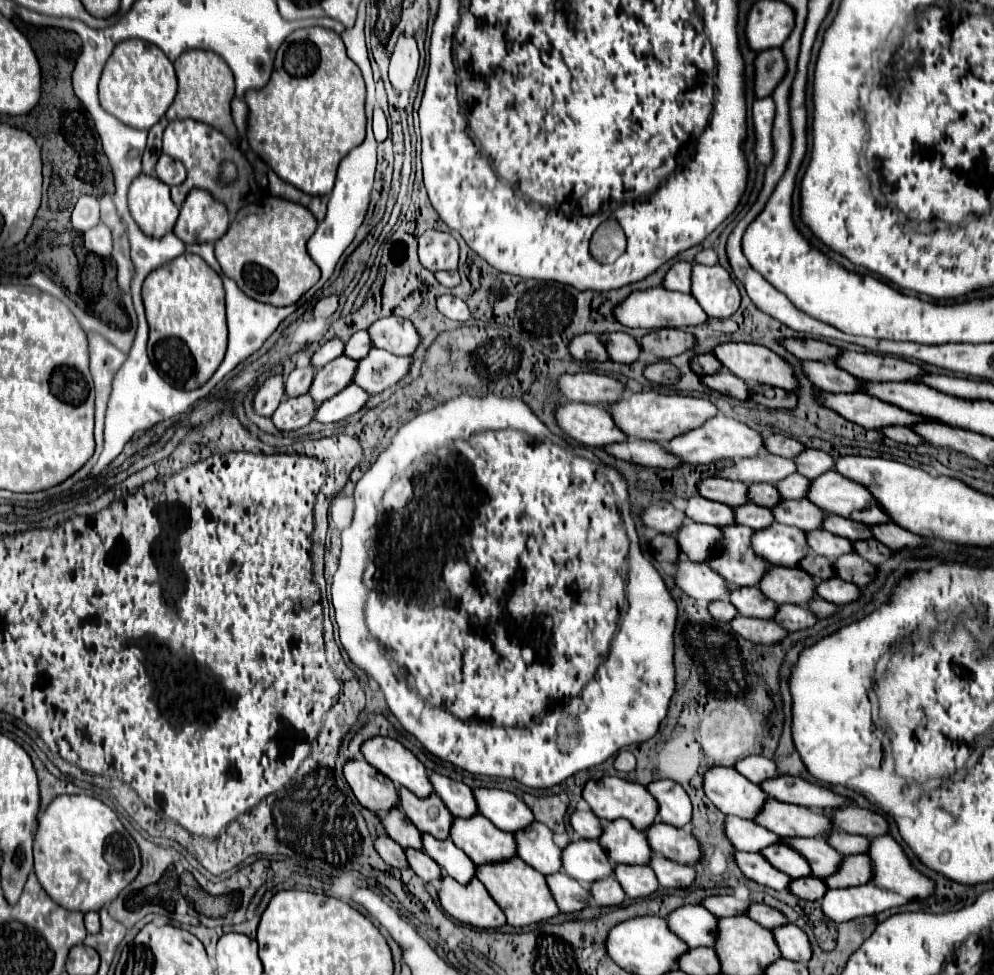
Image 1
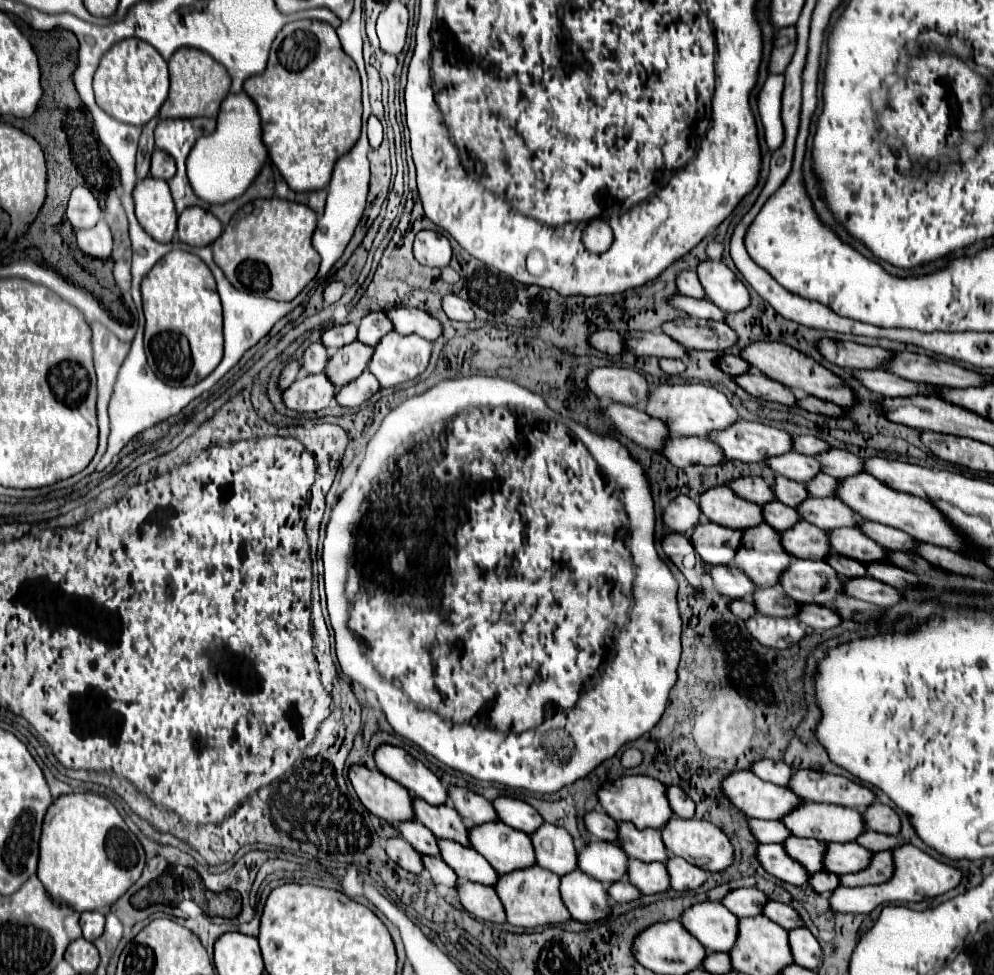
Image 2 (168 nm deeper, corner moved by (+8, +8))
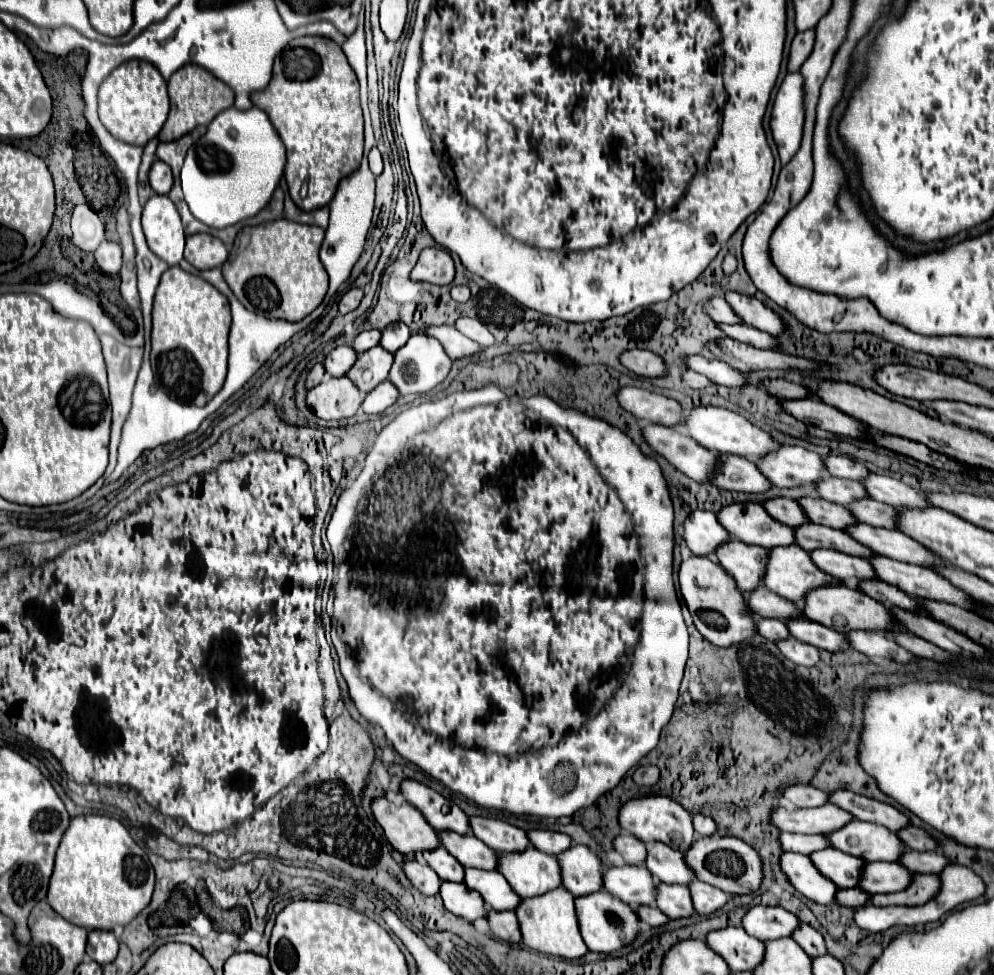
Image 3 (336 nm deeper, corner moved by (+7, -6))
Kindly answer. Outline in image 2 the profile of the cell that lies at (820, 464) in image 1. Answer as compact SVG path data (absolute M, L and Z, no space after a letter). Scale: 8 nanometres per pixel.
M832 448L828 454L820 454L820 466L824 466L824 474L834 478L844 478L862 472L862 458L850 454L848 450Z

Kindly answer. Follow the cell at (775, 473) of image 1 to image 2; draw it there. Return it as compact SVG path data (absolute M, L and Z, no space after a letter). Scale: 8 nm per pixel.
M788 452L776 458L768 458L766 464L770 470L774 470L774 474L792 478L794 482L806 482L820 472L820 464L816 458L798 452Z

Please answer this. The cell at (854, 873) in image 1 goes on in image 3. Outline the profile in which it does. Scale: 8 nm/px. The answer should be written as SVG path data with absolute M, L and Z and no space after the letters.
M917 874L913 876L913 884L895 894L875 894L871 898L871 904L875 906L921 906L933 900L937 892L941 890L941 880L939 876L933 874Z

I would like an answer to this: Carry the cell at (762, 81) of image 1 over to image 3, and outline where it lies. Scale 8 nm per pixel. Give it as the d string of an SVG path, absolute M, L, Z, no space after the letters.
M815 28L797 32L797 36L793 38L793 44L791 44L791 54L789 54L789 64L787 64L789 72L795 72L801 68L801 64L813 52L813 44L815 44Z

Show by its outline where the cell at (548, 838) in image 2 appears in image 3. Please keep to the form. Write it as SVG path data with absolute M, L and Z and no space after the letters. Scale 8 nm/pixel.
M571 846L567 852L557 856L563 886L573 896L587 896L603 888L603 868L599 856L587 846Z

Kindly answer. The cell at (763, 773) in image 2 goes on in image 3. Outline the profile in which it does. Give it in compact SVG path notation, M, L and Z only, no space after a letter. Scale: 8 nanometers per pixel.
M801 784L785 788L783 798L791 800L799 808L817 808L817 806L825 806L829 802L827 800L829 794L825 794L823 790L813 788L813 786L801 786Z

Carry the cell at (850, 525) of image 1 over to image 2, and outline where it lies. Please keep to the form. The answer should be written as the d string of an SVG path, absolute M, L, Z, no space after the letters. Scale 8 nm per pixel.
M862 520L860 526L856 526L862 534L868 534L868 538L874 538L876 542L880 542L880 546L888 548L888 550L902 550L902 552L912 552L914 540L904 534L902 530L884 526L884 524L876 524L870 520Z

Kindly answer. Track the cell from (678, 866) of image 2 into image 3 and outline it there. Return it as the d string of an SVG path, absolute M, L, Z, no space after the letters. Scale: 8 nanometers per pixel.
M693 880L689 884L691 896L693 896L693 906L697 910L697 914L715 914L719 908L723 908L729 900L729 894L725 894L723 890L717 890L715 886L709 886L701 880Z

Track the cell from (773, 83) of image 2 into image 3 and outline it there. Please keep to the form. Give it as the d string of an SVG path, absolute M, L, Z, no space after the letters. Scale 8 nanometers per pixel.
M791 72L783 80L771 112L771 132L785 166L801 146L805 124L805 90L801 72Z

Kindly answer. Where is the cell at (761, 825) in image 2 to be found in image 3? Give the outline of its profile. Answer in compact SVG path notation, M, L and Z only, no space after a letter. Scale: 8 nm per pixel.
M781 834L781 846L787 852L799 852L799 854L813 854L817 850L829 848L829 840L825 836L803 836L803 834Z

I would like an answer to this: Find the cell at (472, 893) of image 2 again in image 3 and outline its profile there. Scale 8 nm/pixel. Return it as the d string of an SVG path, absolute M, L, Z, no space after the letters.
M489 910L487 920L489 920L489 926L491 926L491 932L497 938L513 942L513 944L521 942L521 930L519 930L519 920L517 920L515 912L495 912L495 910Z

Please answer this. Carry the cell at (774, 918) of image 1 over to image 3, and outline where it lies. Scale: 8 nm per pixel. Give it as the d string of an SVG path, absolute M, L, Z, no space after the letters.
M803 924L797 932L793 932L793 940L795 940L809 956L813 956L813 958L827 954L823 936L821 936L815 928L811 928L809 924Z

